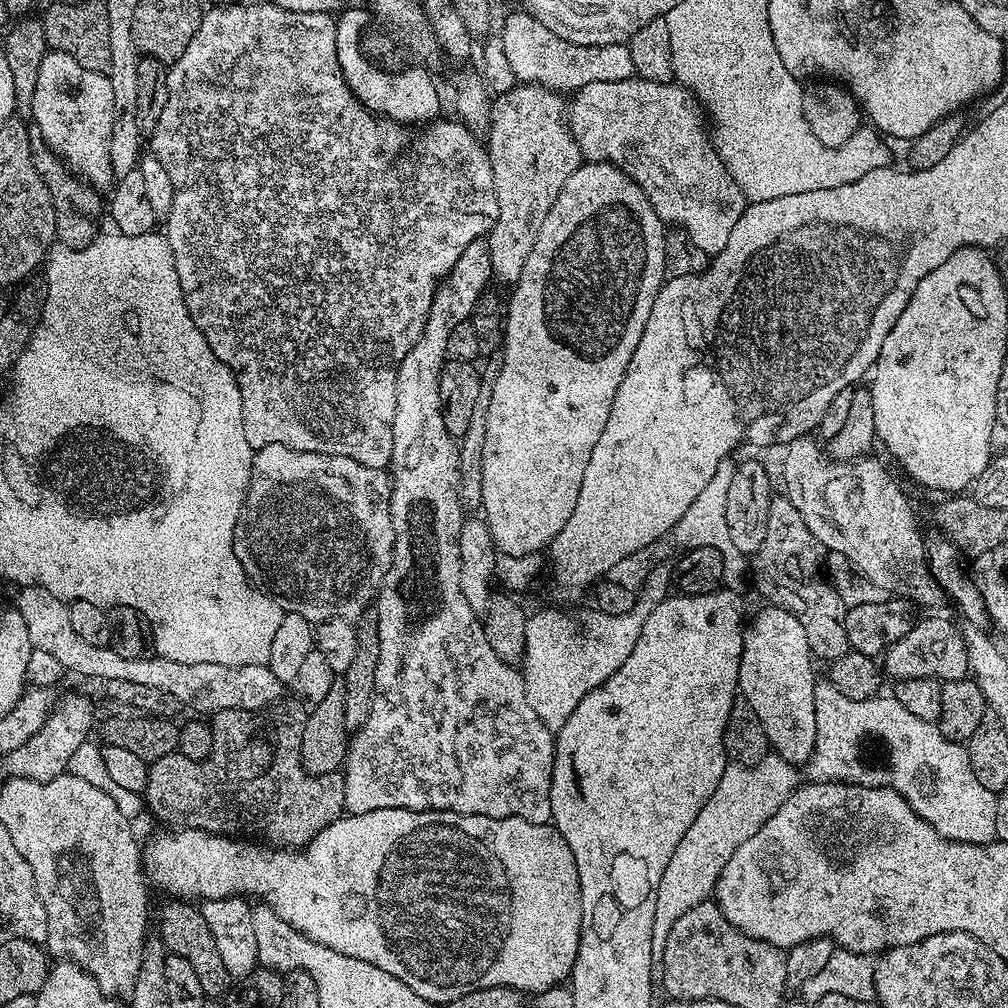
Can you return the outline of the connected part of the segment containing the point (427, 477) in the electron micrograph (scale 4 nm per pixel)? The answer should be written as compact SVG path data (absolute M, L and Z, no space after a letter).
M481 238L481 239L479 239L479 240L475 240L475 241L474 241L474 242L470 242L470 246L466 246L466 250L462 250L462 254L461 254L461 255L460 255L460 256L459 256L459 258L457 258L457 260L456 260L456 261L455 261L455 262L454 262L454 266L453 266L453 267L452 267L452 268L451 268L451 269L450 269L450 271L448 271L448 275L447 275L447 276L445 276L445 277L444 277L444 279L443 279L443 281L442 281L442 283L441 283L441 284L440 284L440 285L439 285L439 287L437 287L437 290L436 290L436 292L435 292L435 293L434 293L434 294L433 294L433 295L432 295L432 305L431 305L431 306L430 306L430 314L429 314L429 315L428 315L428 317L427 317L427 318L426 318L426 326L425 326L425 327L424 327L424 329L423 329L423 330L422 330L422 338L418 338L418 342L414 342L414 350L410 350L410 354L406 354L406 358L402 358L402 362L401 362L401 363L400 363L400 365L399 365L399 366L398 366L398 370L397 370L397 371L396 371L396 389L397 389L397 390L398 390L398 406L394 406L394 450L393 450L393 451L392 451L392 462L391 462L391 465L390 465L390 475L391 475L391 478L392 478L392 493L391 493L391 494L390 494L390 518L391 518L391 519L392 519L392 521L393 521L393 522L394 522L394 534L395 534L395 535L396 535L396 537L395 537L395 538L394 538L394 548L393 548L393 550L392 550L392 565L391 565L391 566L390 566L390 570L389 570L389 571L388 571L388 572L387 572L387 573L386 573L386 575L384 575L384 581L383 581L383 582L382 582L382 586L381 586L381 587L380 587L380 591L379 591L379 593L378 593L378 595L377 595L377 597L376 597L376 599L375 599L375 601L374 601L374 611L375 611L375 613L376 613L376 617L377 617L377 618L378 618L378 670L377 670L377 671L376 671L376 673L375 673L375 674L374 674L374 690L375 690L375 691L376 691L376 693L375 693L375 694L373 694L373 695L372 695L372 701L371 701L371 702L370 702L370 712L369 712L369 713L368 713L368 714L366 714L366 722L362 722L362 726L361 726L361 727L360 727L360 728L357 728L357 729L355 729L355 731L353 731L353 732L352 732L352 733L351 733L351 736L350 736L350 739L349 739L349 742L348 742L348 755L347 755L347 756L345 756L345 757L344 757L344 767L343 767L343 769L342 769L342 771L343 771L343 774L344 774L344 785L345 785L345 786L346 786L346 802L345 802L345 803L344 803L344 811L345 811L345 813L348 813L348 814L370 814L370 810L386 810L386 809L387 809L387 808L405 808L405 809L406 809L406 810L414 810L414 811L415 811L415 812L457 812L457 813L458 813L458 814L462 814L462 815L463 815L463 816L489 816L489 817L490 817L490 818L506 818L506 817L507 817L507 816L520 816L520 817L522 817L522 819L523 819L523 820L525 820L525 821L526 821L526 822L534 822L534 823L535 823L535 824L546 824L546 823L549 823L549 821L551 821L551 818L552 818L552 811L551 811L551 810L550 810L550 782L551 782L551 781L552 781L552 763L553 763L553 762L554 762L554 754L555 754L555 753L556 753L556 742L555 742L555 739L554 739L554 732L553 732L553 729L551 729L551 728L548 728L548 727L547 727L547 726L546 726L546 725L544 725L544 723L543 723L543 722L542 722L542 720L541 720L541 719L540 719L540 718L538 718L538 714L534 714L534 710L533 710L533 709L532 709L532 707L531 707L531 706L530 706L530 701L529 701L529 700L527 700L527 699L526 699L526 686L525 686L525 685L524 685L524 678L523 678L523 675L521 675L521 673L520 673L520 672L519 672L519 671L517 671L517 669L516 669L516 668L515 668L515 667L513 667L513 665L511 665L511 664L507 664L507 663L506 663L506 662L502 662L502 658L498 658L498 654L494 654L494 650L493 650L493 649L492 649L492 647L490 647L490 642L486 642L486 634L485 634L485 633L484 633L484 626L483 626L483 623L482 623L482 622L481 622L481 619L480 619L480 618L479 618L479 617L478 617L478 614L477 614L477 613L476 613L476 612L474 612L474 611L472 611L472 610L470 610L470 605L468 605L468 604L467 604L467 603L466 603L466 598L465 598L465 596L464 596L464 595L463 595L463 594L462 594L462 590L461 590L461 589L460 589L460 587L459 587L459 586L458 586L458 574L459 574L459 573L460 573L460 551L459 551L459 550L458 550L458 542L457 542L457 541L456 541L456 535L458 535L458 534L459 534L459 533L460 533L460 526L461 526L461 524L463 524L463 523L464 523L464 521L465 521L465 519L466 519L466 512L465 512L465 509L463 509L463 508L461 508L461 507L460 507L460 495L459 495L459 494L458 494L458 486L459 486L459 485L460 485L460 445L459 445L459 443L458 443L458 440L457 440L457 437L455 437L455 436L451 436L451 435L450 435L450 434L449 434L449 433L448 433L448 431L447 431L447 430L446 430L446 422L442 422L442 414L441 414L441 413L440 413L440 399L439 399L439 398L438 398L438 382L439 382L439 381L440 381L440 371L442 371L442 369L443 369L443 368L444 368L444 366L445 366L445 363L446 363L446 357L447 357L447 355L448 355L448 351L447 351L447 350L446 350L446 342L450 342L450 334L451 334L451 333L452 333L452 331L454 331L454 329L456 329L456 328L458 328L458 327L461 327L461 325L463 325L463 324L464 324L464 323L465 323L465 321L467 321L467 320L468 320L468 319L469 319L469 317L471 317L471 314L472 314L472 311L473 311L473 310L474 310L474 306L475 306L475 305L476 305L476 303L477 303L477 302L478 302L478 300L479 300L479 298L480 298L480 296L481 296L481 295L483 295L483 293L484 293L484 292L486 292L486 291L489 291L489 288L490 288L490 285L491 285L491 284L488 284L488 283L490 283L490 282L491 282L491 283L493 283L493 280L494 280L494 277L493 277L493 275L492 275L492 263L491 263L491 262L490 262L490 250L489 250L489 249L488 249L488 242L487 242L487 239L484 239L484 238Z

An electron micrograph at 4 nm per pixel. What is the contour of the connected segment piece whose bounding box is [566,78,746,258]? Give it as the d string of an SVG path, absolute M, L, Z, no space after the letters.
M639 78L615 80L614 82L602 82L601 80L590 82L586 86L575 89L573 96L576 97L570 100L566 108L566 119L571 127L572 136L580 148L581 157L588 162L615 164L617 168L622 169L644 191L646 198L650 198L650 206L654 206L654 210L658 213L660 219L664 221L665 225L675 226L682 229L686 234L690 234L690 238L694 238L694 243L697 244L698 250L702 250L709 258L719 254L726 246L726 241L730 239L730 234L734 234L734 226L738 226L738 218L742 218L746 201L742 190L730 178L722 158L716 152L716 145L712 143L709 129L706 127L705 117L702 115L702 109L696 97L683 84L675 82L663 84L662 82Z

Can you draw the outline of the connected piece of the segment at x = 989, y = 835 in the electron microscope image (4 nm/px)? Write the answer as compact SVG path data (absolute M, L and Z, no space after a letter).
M830 682L817 683L814 690L814 765L821 772L821 777L835 778L845 784L893 788L945 840L957 840L963 844L991 844L996 839L996 793L986 790L986 786L974 778L967 747L946 739L935 723L910 714L910 710L906 710L906 706L902 706L895 695L884 695L877 694L869 700L855 700L843 696Z

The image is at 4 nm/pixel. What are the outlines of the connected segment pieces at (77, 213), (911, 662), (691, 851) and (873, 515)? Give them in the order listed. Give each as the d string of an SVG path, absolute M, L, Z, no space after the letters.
M35 126L29 127L28 137L30 138L34 170L38 170L54 206L57 241L67 248L90 246L90 242L94 242L94 238L98 235L96 223L100 220L101 193L91 184L86 183L85 180L73 175L68 165L56 155L56 151L42 138L42 130L38 130Z
M928 614L925 620L917 619L906 638L898 638L882 653L882 668L885 673L899 682L910 678L929 676L931 680L963 680L969 675L966 646L961 629L955 628L950 621L940 614Z
M775 754L765 756L757 764L729 763L724 769L718 790L710 794L706 806L698 810L698 818L694 818L686 834L682 834L678 850L674 850L674 854L670 854L670 862L666 862L666 874L662 874L662 882L658 882L652 935L653 957L663 957L666 938L674 922L678 922L686 910L694 910L694 906L715 893L716 880L730 860L730 854L734 854L734 850L749 840L778 811L782 802L786 802L792 772L793 765Z
M801 438L787 445L784 456L784 488L783 495L794 502L798 514L806 526L810 526L810 534L818 538L820 547L828 552L842 554L852 563L860 575L874 586L882 586L893 597L903 598L913 605L929 604L929 609L936 610L940 603L945 603L946 593L940 583L932 577L926 566L923 555L916 556L916 547L921 547L922 536L916 529L916 516L903 490L888 477L888 472L873 458L857 458L855 460L833 460L822 451L821 445L812 438Z

